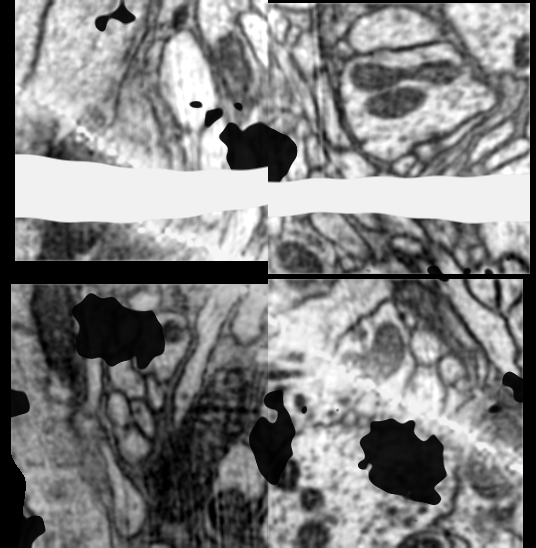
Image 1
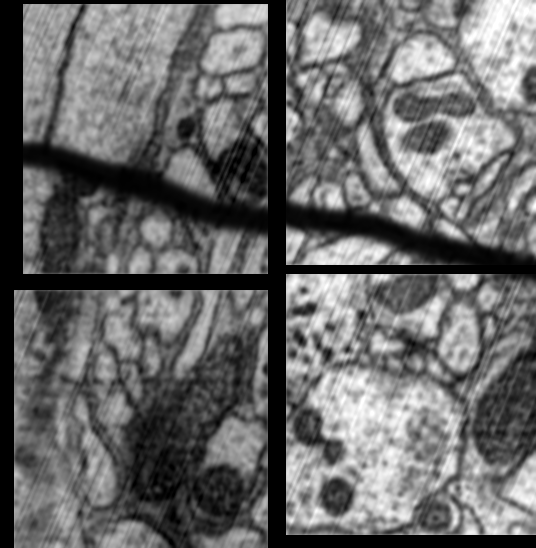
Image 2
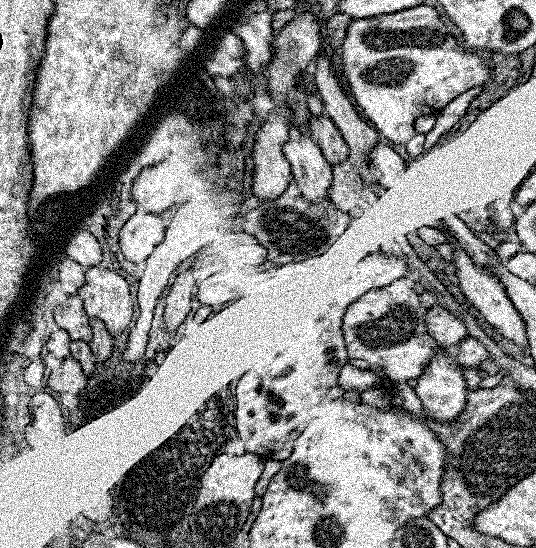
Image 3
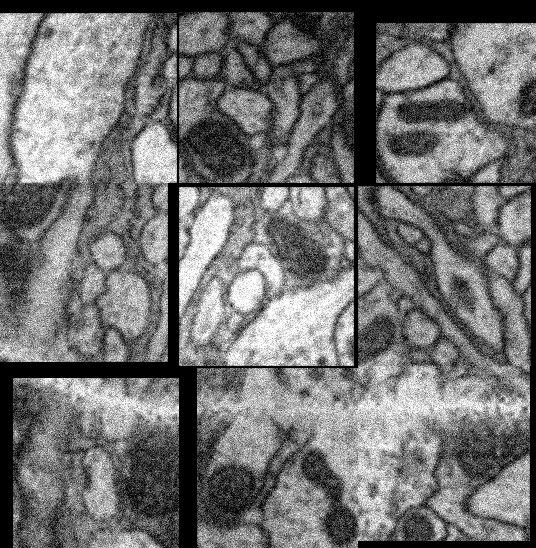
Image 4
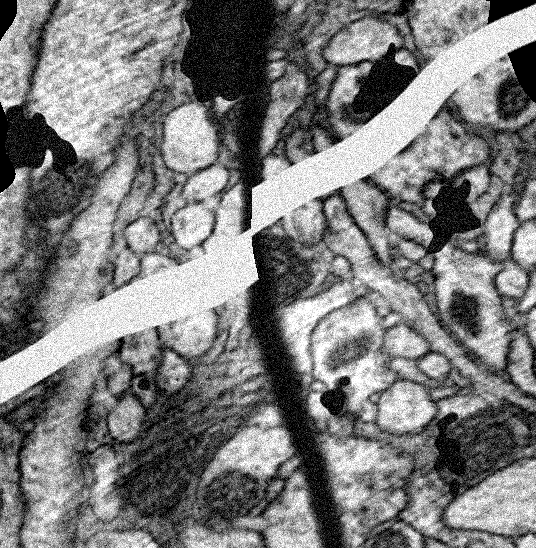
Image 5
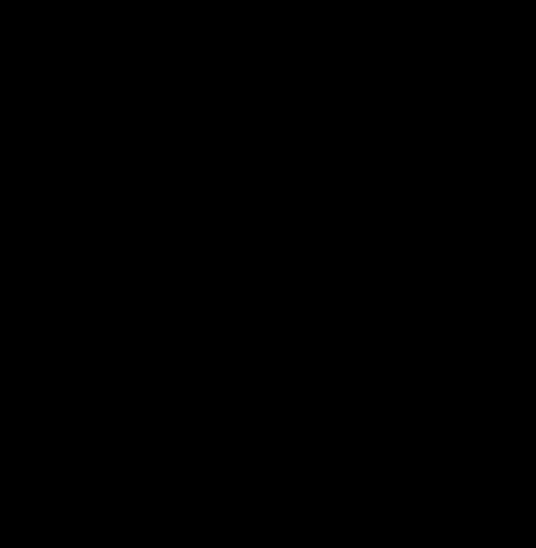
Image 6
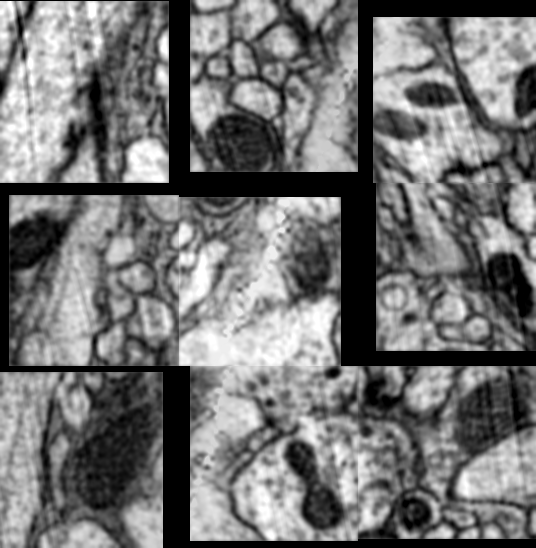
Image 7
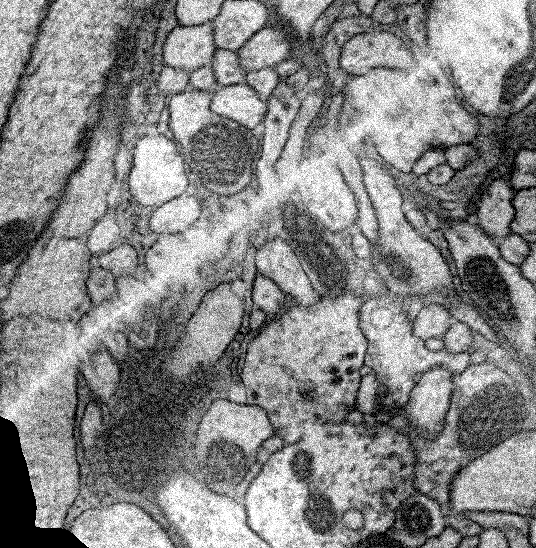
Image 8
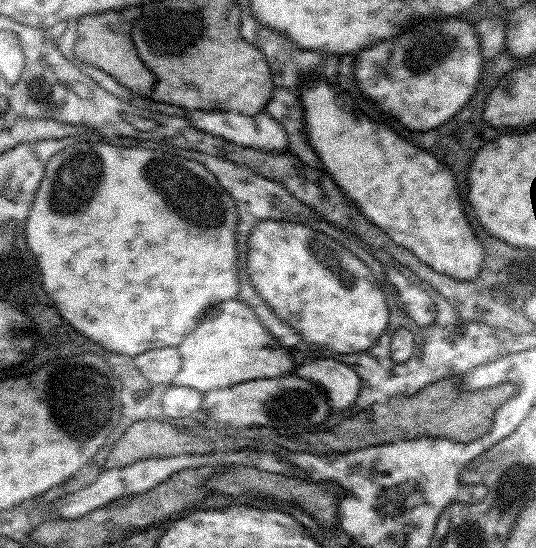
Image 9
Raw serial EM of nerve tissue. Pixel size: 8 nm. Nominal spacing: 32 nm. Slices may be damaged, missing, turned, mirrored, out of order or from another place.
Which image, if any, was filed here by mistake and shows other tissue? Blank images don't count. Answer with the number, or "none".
9

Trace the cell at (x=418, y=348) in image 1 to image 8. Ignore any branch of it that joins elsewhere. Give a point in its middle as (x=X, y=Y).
(x=432, y=321)

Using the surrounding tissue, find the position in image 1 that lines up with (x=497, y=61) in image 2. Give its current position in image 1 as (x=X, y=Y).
(x=487, y=33)

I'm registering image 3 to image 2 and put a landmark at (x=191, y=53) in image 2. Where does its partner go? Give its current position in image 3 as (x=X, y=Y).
(x=181, y=4)

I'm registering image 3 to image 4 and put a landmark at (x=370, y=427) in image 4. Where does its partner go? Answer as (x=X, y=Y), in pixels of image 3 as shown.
(x=367, y=429)

